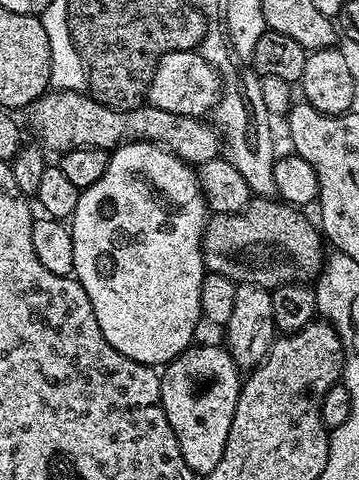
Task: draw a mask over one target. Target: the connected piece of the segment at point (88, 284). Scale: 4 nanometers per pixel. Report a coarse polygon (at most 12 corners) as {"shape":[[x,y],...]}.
{"shape":[[118,144],[69,224],[103,338],[164,366],[194,343],[196,171]]}

